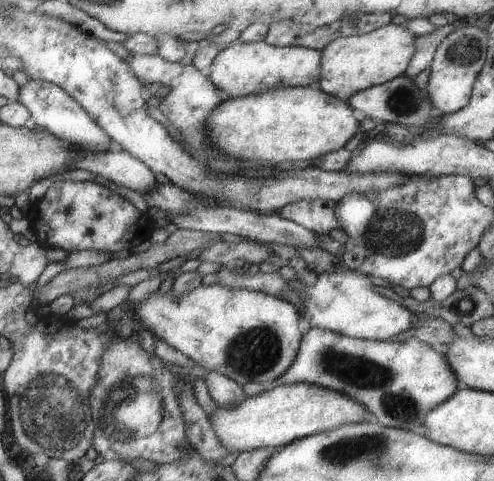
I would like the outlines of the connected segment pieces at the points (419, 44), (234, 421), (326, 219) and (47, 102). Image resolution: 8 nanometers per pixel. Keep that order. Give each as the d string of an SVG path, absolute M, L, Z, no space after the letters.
M446 24L444 28L437 28L429 35L416 37L416 54L412 56L405 74L414 79L420 72L430 66L435 55L435 50L441 40L446 38L454 30L452 24Z
M289 384L271 386L257 396L244 398L238 406L222 408L218 406L209 415L214 434L228 452L252 451L256 448L278 448L299 438L306 438L344 424L362 423L368 408L356 400L329 388L313 384Z
M301 200L287 204L279 213L286 220L295 222L317 235L328 235L330 230L342 228L336 218L334 200Z
M28 78L27 83L19 87L18 102L24 104L30 111L33 125L48 130L50 134L54 134L56 138L68 142L70 146L78 146L86 152L96 153L116 149L112 138L90 118L84 107L56 84Z

